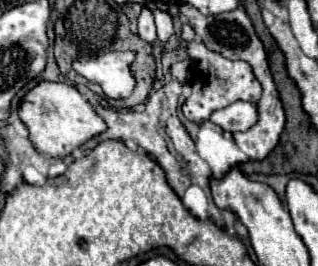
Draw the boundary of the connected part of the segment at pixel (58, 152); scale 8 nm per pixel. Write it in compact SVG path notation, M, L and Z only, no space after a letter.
M40 82L24 96L18 114L30 130L30 142L34 144L34 148L52 158L70 156L72 150L80 148L90 138L100 136L108 128L86 98L74 86L62 82Z

